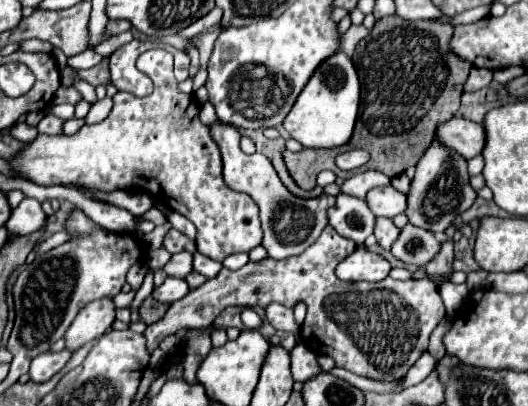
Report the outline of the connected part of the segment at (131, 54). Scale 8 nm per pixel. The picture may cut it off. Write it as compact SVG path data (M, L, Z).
M132 40L124 46L120 46L112 56L110 56L110 80L118 90L130 92L134 96L148 96L152 92L152 80L148 74L140 72L136 68L136 58L150 50L150 48L158 48L158 42L140 42L140 40Z

